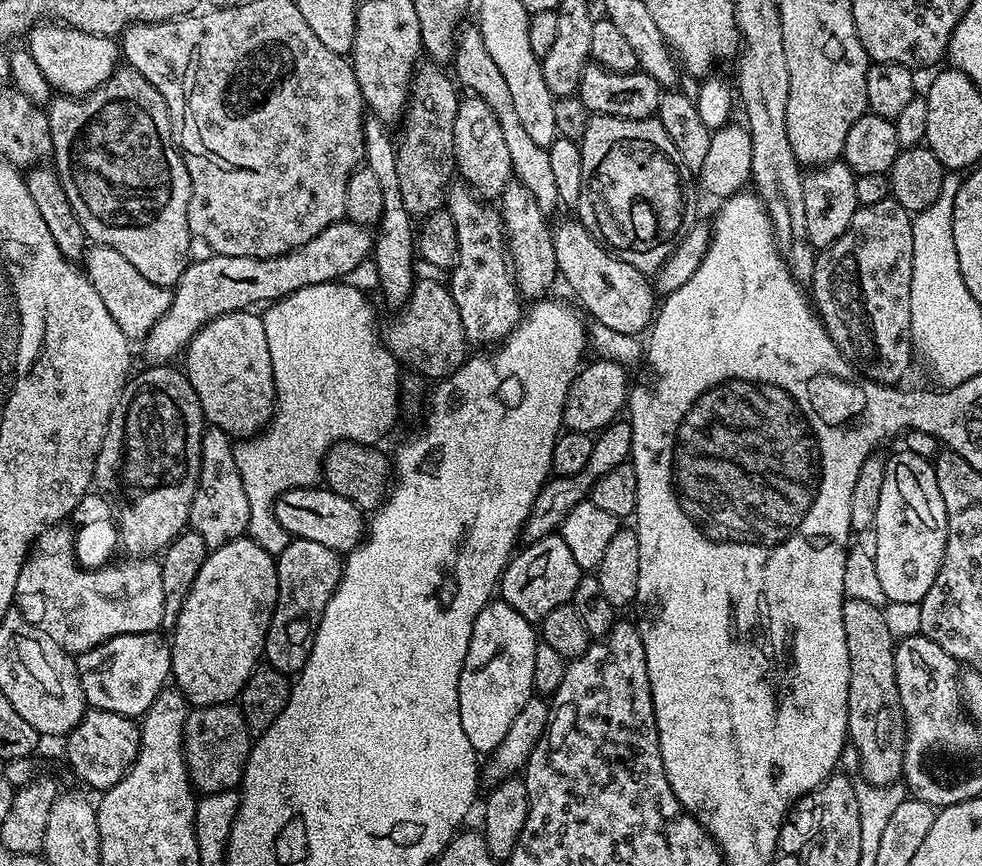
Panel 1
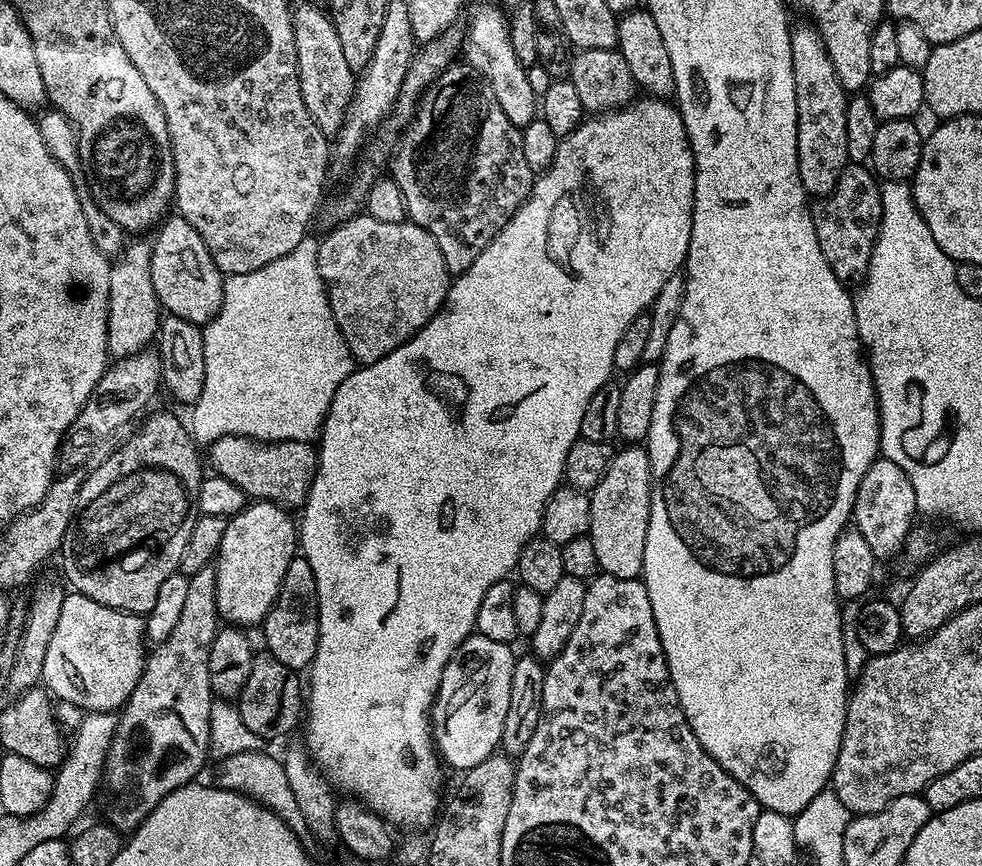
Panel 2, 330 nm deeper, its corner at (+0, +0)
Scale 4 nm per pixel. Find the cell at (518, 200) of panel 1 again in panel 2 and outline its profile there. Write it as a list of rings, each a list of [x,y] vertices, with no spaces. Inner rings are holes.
[[[480,4],[472,12],[468,20],[468,37],[462,40],[462,52],[466,54],[467,67],[477,76],[487,80],[488,89],[498,98],[498,106],[502,106],[502,114],[510,118],[515,128],[523,129],[538,116],[538,96],[530,88],[525,64],[518,62],[518,54],[514,54],[514,46],[510,38],[510,20],[496,4]]]

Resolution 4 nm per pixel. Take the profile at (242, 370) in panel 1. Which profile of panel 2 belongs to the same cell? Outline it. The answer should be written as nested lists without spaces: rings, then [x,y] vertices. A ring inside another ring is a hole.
[[[169,215],[159,225],[156,234],[156,240],[151,241],[150,274],[161,309],[178,318],[186,318],[186,322],[191,324],[207,324],[220,313],[224,301],[225,273],[214,262],[210,250],[206,250],[206,242],[202,242],[198,230],[194,230],[194,226],[190,226],[183,216]]]

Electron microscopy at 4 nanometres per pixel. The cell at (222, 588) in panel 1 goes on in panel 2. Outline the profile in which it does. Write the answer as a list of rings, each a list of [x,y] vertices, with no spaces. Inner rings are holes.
[[[257,500],[249,503],[236,516],[228,520],[226,526],[226,534],[222,534],[222,546],[216,552],[214,567],[216,569],[216,610],[221,621],[227,622],[232,626],[248,626],[244,624],[263,625],[268,612],[274,606],[274,602],[278,598],[278,590],[282,586],[282,578],[286,578],[286,566],[290,566],[290,562],[298,554],[298,524],[294,519],[293,513],[287,508],[281,508],[280,505],[272,503],[270,500]]]

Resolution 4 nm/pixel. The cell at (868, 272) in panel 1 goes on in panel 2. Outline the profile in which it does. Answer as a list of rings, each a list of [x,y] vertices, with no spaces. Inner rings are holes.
[[[849,163],[838,178],[836,189],[821,204],[824,205],[814,212],[818,246],[822,246],[822,254],[838,279],[859,281],[868,270],[880,229],[882,198],[877,177],[864,164]]]

